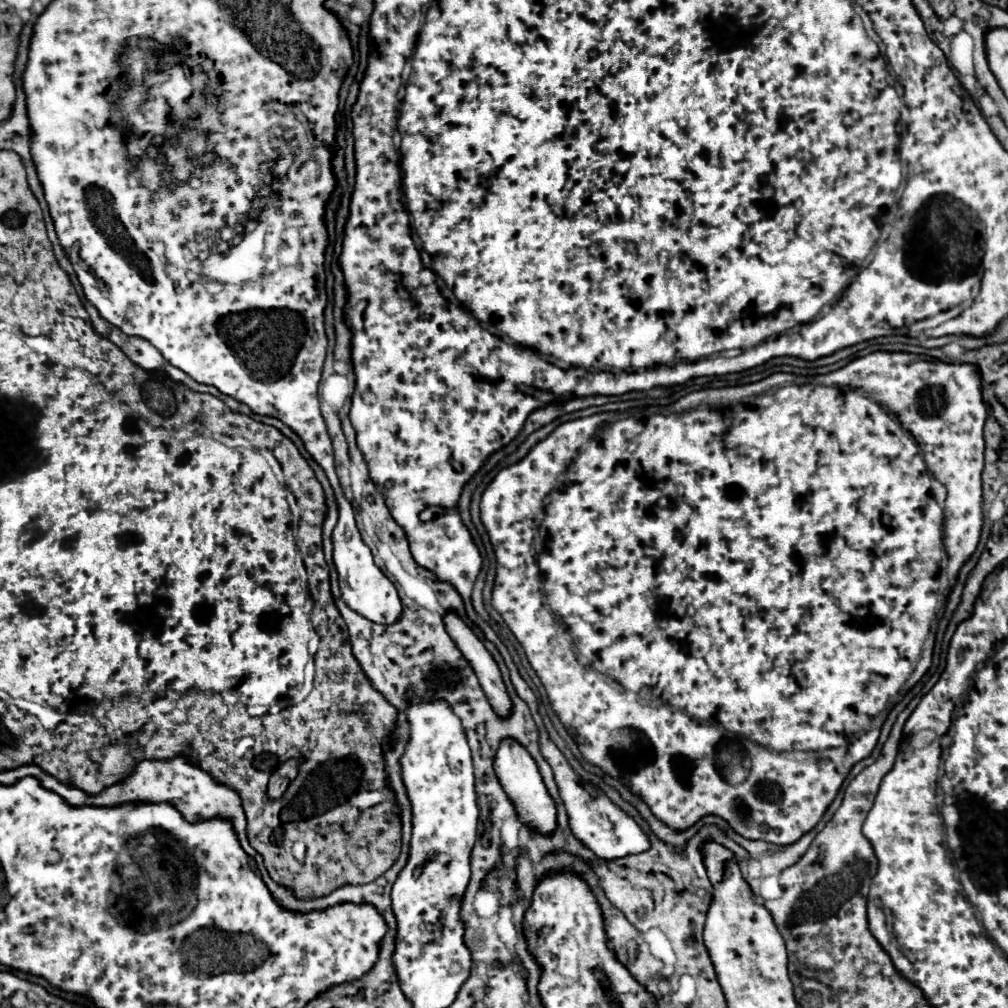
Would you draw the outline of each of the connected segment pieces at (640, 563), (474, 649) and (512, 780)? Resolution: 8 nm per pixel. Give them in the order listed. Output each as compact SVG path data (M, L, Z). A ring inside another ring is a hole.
M876 351L876 353L870 353L870 355L866 355L866 357L858 357L858 359L854 359L854 361L850 361L850 363L848 363L848 364L847 364L847 365L846 365L846 366L844 366L844 367L842 367L842 368L840 368L840 369L838 369L838 370L836 370L836 371L833 371L833 372L830 372L830 373L827 373L827 374L824 374L824 375L818 375L818 376L814 376L814 377L804 377L804 376L796 376L796 375L794 375L794 374L791 374L791 373L783 373L783 372L778 372L778 373L776 373L776 375L770 375L770 377L768 377L768 379L764 379L764 381L758 381L758 383L750 383L750 385L744 385L744 387L728 387L728 389L726 389L726 401L730 401L730 403L734 403L734 401L740 401L740 399L742 399L742 397L748 397L748 395L760 395L760 393L766 393L766 391L768 391L768 387L770 387L770 389L774 389L774 387L780 387L780 389L778 389L778 401L776 401L776 397L756 397L756 399L754 399L754 403L748 403L748 405L742 405L742 403L740 403L740 405L734 405L734 407L720 407L720 409L712 409L712 407L704 407L704 409L692 409L692 411L686 411L686 413L682 413L682 415L670 415L670 414L671 414L671 413L674 413L674 410L675 410L675 408L673 408L673 406L672 406L672 408L669 408L669 411L670 411L670 412L667 412L667 406L651 406L651 407L646 407L646 408L633 408L633 409L631 409L631 410L630 410L630 409L628 409L628 410L626 410L626 411L625 411L625 412L618 412L618 416L617 416L617 412L610 412L610 413L609 413L609 412L604 412L604 413L598 413L598 414L595 414L595 415L592 415L592 416L589 416L589 417L585 417L585 418L579 418L579 419L576 419L576 420L573 420L573 421L568 421L568 423L562 423L562 425L560 425L560 427L556 427L556 429L554 429L554 431L552 431L552 433L550 433L550 435L548 435L548 437L546 437L546 439L544 439L544 441L540 441L540 443L538 443L538 445L534 445L534 447L532 447L532 449L530 449L530 453L528 453L528 455L526 455L526 457L524 457L524 459L522 459L522 461L518 461L518 463L514 463L514 465L510 465L510 467L506 467L506 469L502 469L502 471L500 471L500 473L498 473L498 475L496 475L496 477L494 477L494 481L492 481L492 483L490 483L490 485L488 485L488 487L486 487L486 491L484 491L484 495L482 495L482 501L480 501L480 517L482 517L482 523L484 523L484 527L486 527L486 529L488 529L488 533L490 533L490 541L492 541L492 545L498 545L498 547L496 547L496 551L498 551L498 559L496 559L496 561L498 561L498 567L496 567L496 583L494 583L494 591L492 591L492 605L494 605L494 609L496 609L496 611L498 611L498 613L500 613L500 615L502 615L502 619L504 619L504 621L506 621L506 625L508 625L508 627L510 627L510 631L512 631L512 633L514 633L514 635L516 635L516 639L518 639L518 643L520 643L520 645L522 645L522 649L524 649L524 653L526 653L526 657L528 657L528 661L530 661L530 665L532 665L532 667L534 667L534 671L536 671L536 673L538 673L538 677L540 677L540 681L542 681L542 685L544 685L544 689L546 689L546 693L548 693L548 699L550 699L550 705L552 705L552 709L556 709L556 713L558 713L558 717L560 717L560 721L562 721L562 723L564 723L564 725L566 725L566 729L568 729L568 731L570 731L570 733L572 733L572 735L576 735L576 737L578 737L578 745L580 745L580 751L582 751L582 755L584 755L584 757L586 757L586 759L588 759L588 761L590 761L590 763L594 763L594 765L600 765L600 767L602 767L602 769L604 769L604 771L606 771L606 773L608 773L608 775L612 775L612 777L618 777L618 779L624 779L624 781L626 781L626 783L628 783L628 785L630 785L630 787L632 787L632 791L634 791L634 793L638 793L638 795L640 795L640 797L642 797L642 799L644 799L644 801L646 801L646 803L648 803L648 807L650 807L650 809L652 809L652 813L654 813L654 815L656 815L656 817L658 817L658 819L660 819L660 821L664 821L664 823L668 823L668 825L674 825L674 827L676 827L676 829L686 829L686 827L690 827L690 825L694 825L694 823L696 823L696 821L698 821L698 819L700 819L700 817L704 817L704 815L710 815L710 813L714 813L714 815L720 815L720 817L724 817L724 819L726 819L726 821L728 821L728 823L730 823L730 825L732 825L732 829L734 829L734 831L738 831L738 833L740 833L740 835L742 835L742 837L746 837L746 839L764 839L764 841L770 841L770 843L776 843L776 845L790 845L790 843L794 843L794 841L798 841L798 839L800 839L800 837L802 837L802 835L804 835L804 833L806 833L806 831L810 831L810 829L812 829L812 827L814 827L814 825L816 825L816 823L818 823L818 821L820 821L820 817L822 817L822 815L824 815L824 811L826 811L826 809L828 809L828 805L830 805L830 803L832 803L832 801L834 801L834 797L836 797L836 793L838 793L838 789L840 789L840 785L842 785L842 781L844 781L844 777L846 777L846 775L848 775L848 771L850 771L850 767L852 767L852 765L854 765L854 763L858 763L858 761L860 761L860 759L864 759L864 757L868 757L868 755L870 755L870 753L872 753L872 749L874 749L874 745L876 745L876 741L878 741L878 739L879 739L879 736L880 736L880 729L872 729L872 731L870 731L870 723L872 723L872 719L874 719L874 717L876 717L876 715L878 715L878 713L882 713L882 711L884 711L884 707L886 707L886 705L888 705L888 699L890 699L890 697L892 697L892 695L896 695L896 693L898 693L898 691L900 691L900 689L902 689L902 685L904 685L904 683L905 683L905 689L906 689L906 690L910 690L910 689L911 689L911 688L913 688L913 687L914 687L914 686L915 686L915 685L916 685L916 684L917 684L917 683L918 683L918 682L919 682L919 681L920 681L920 680L921 680L921 679L922 679L922 677L923 677L923 676L924 676L924 675L925 675L925 674L926 674L926 673L927 673L927 671L928 671L928 670L929 670L929 669L930 669L930 667L931 667L931 665L932 665L932 664L921 664L921 663L920 663L920 662L919 662L919 661L920 661L920 659L922 659L922 649L924 649L924 641L926 641L926 637L928 637L928 633L930 633L930 629L934 629L934 627L933 627L933 628L932 628L932 623L934 623L934 619L938 619L938 620L939 620L939 619L940 619L940 618L941 618L941 617L942 617L942 615L943 615L943 614L938 614L938 611L940 611L940 607L942 607L942 603L944 603L944 605L946 605L946 597L942 597L942 593L940 593L940 581L944 581L944 579L942 579L942 577L946 577L946 581L948 581L948 591L950 591L950 587L952 587L952 585L954 585L954 583L956 583L956 575L958 575L958 569L960 569L960 567L962 567L962 563L964 563L964 561L966 561L966 559L968 559L968 557L970 557L970 555L972 555L972 553L974 553L974 549L976 549L976 545L978 545L978 539L980 539L980 531L982 531L982 528L983 528L983 509L982 509L982 502L983 502L983 497L982 497L982 481L980 481L980 475L982 475L982 471L983 471L983 468L984 468L984 461L985 461L985 458L984 458L984 453L985 453L985 440L984 440L984 436L983 436L983 430L984 430L984 425L985 425L985 421L986 421L986 407L984 407L984 401L982 401L982 389L980 389L980 377L978 377L978 373L976 373L976 367L974 367L974 365L968 365L968 363L962 363L962 365L954 365L954 363L942 363L942 361L920 361L920 357L916 357L916 355L906 355L906 353L886 353L886 351ZM854 389L864 389L864 391L866 391L866 393L868 393L868 395L870 395L870 397L864 397L864 399L862 399L862 397L858 397L858 393L856 393L856 391L854 391ZM640 411L641 411L641 419L647 419L647 418L649 418L649 417L650 417L650 416L652 416L652 415L654 415L654 414L658 414L658 413L660 413L660 414L664 414L664 415L666 415L666 417L664 417L664 415L654 415L654 417L650 417L650 419L648 419L648 421L638 421L638 419L632 419L632 417L637 417L637 418L640 418ZM928 471L930 471L930 473L932 473L932 475L934 475L934 477L936 477L936 479L938 479L938 481L940 481L940 483L944 483L944 485L946 485L946 489L948 489L948 497L946 497L946 507L944 507L944 509L940 509L940 507L938 507L938 503L936 503L936 501L934 501L934 497L932 497L932 491L930 491L930 483L932 483L932 475L928 475ZM540 505L546 505L546 517L544 517L544 521L542 521L542 523L544 523L544 525L548 525L548 533L550 533L550 541L548 541L548 547L546 547L546 553L548 553L548 557L546 557L546 559L538 559L538 561L540 561L540 565L536 565L536 547L534 547L534 537L536 537L536 531L538 531L538 527L540 527L540 521L538 521L538 515L542 515L542 513L540 513ZM724 731L734 731L734 733L742 733L742 735L744 735L744 737L748 737L748 739L752 739L752 743L748 743L748 745L746 745L746 749L748 749L748 753L750 753L750 761L752 761L752 769L750 769L750 775L748 775L748 779L746 779L746 781L744 781L744 783L740 783L740 785L728 785L728 783L726 783L726 781L722 781L722 777L720 777L720 773L718 773L718 771L716 771L716 767L714 767L714 745L716 745L716 743L718 743L718 741L720 741L720 739L722 739L722 737L724 737ZM846 743L850 743L850 745L848 745L848 751L846 751L846 757L844 757L844 769L842 769L842 771L838 771L838 769L836 769L836 765L834 765L834 763L832 763L832 761L830 761L830 759L822 759L822 761L818 761L818 763L810 763L810 761L794 761L794 759L788 759L788 757L786 757L786 755L784 755L784 751L820 751L820 749L828 749L828 747L842 747L842 745L846 745Z
M456 611L444 613L444 625L446 625L446 631L452 637L452 641L458 645L462 655L472 665L492 709L500 717L506 717L512 709L512 701L506 693L504 681L500 677L500 669L498 669L496 661L492 659L492 655L486 651L482 641L476 637L476 633L464 623L464 619Z
M510 737L502 739L500 747L494 755L494 771L500 779L500 785L504 787L504 791L516 805L520 821L534 827L536 831L540 831L544 835L550 835L556 829L556 807L544 787L544 781L540 777L540 771L534 763L532 755L524 749L524 745L520 745L516 739L510 739Z

